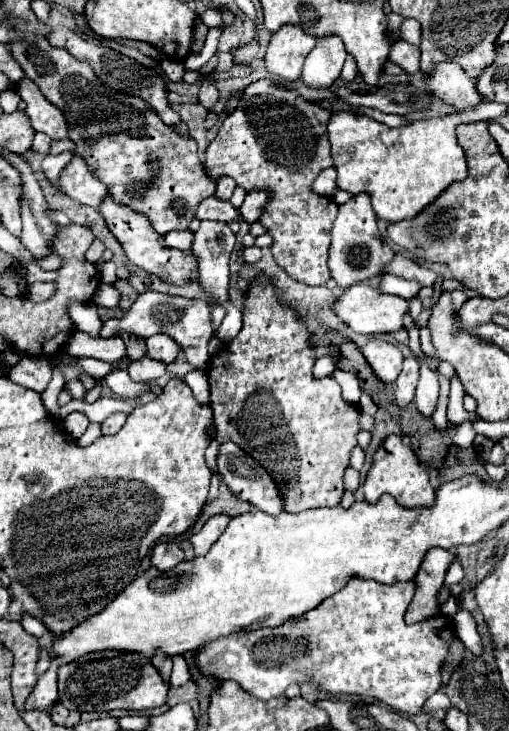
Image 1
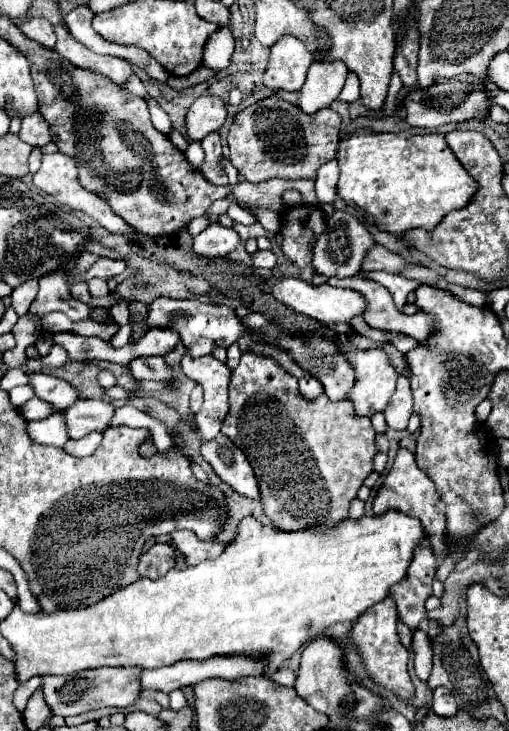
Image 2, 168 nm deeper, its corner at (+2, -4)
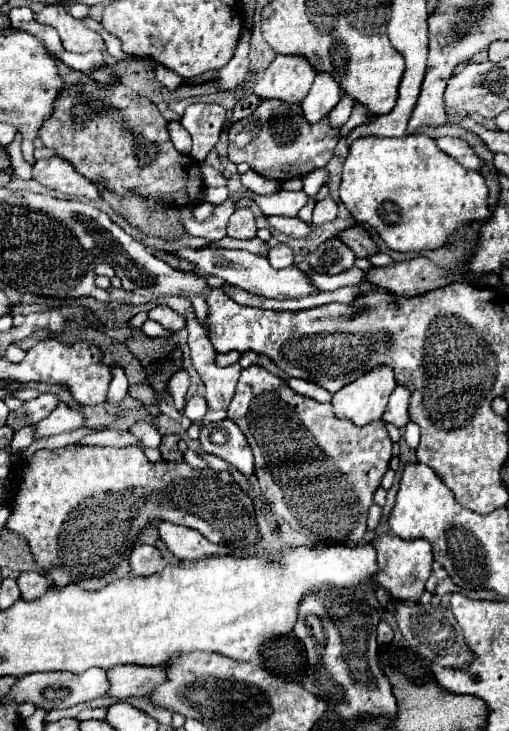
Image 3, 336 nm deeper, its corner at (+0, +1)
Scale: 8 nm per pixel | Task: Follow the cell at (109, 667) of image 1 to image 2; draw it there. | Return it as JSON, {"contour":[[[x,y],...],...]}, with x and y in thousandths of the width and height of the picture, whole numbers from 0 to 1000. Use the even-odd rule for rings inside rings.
{"contour":[[[196,912],[126,926],[83,929],[86,959],[106,978],[157,978],[196,967],[251,967],[275,953],[275,912]]]}

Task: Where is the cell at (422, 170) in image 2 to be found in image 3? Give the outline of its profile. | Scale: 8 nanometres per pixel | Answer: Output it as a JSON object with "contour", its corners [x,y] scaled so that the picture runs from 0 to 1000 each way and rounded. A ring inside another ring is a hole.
{"contour":[[[837,183],[695,192],[676,219],[668,274],[707,306],[739,312],[762,339],[782,345],[864,339],[896,312],[963,295],[951,241],[904,227]]]}

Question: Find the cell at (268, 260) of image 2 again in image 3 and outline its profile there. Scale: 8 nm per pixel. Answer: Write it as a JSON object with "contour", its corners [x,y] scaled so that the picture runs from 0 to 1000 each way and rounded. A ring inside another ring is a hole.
{"contour":[[[546,334],[538,339],[530,339],[527,345],[527,356],[538,367],[562,367],[570,361],[578,361],[574,356],[574,342],[562,337],[562,334]]]}

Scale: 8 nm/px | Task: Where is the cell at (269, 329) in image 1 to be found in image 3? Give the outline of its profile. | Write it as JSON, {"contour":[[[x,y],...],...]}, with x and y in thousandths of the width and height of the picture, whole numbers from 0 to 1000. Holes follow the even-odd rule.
{"contour":[[[503,498],[475,503],[464,539],[448,558],[448,572],[475,588],[495,613],[511,670],[538,703],[621,744],[695,744],[715,736],[719,700],[731,689],[731,676],[747,665],[747,654],[762,643],[770,627],[770,602],[750,575],[703,585],[684,572],[656,569],[652,553],[629,553],[582,539],[562,520]]]}

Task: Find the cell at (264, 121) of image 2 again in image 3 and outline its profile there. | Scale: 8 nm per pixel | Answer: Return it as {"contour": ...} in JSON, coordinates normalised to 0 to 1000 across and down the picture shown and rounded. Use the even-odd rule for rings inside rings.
{"contour":[[[523,137],[523,142],[538,142],[534,148],[511,148],[499,153],[499,172],[472,172],[472,167],[452,175],[452,200],[448,216],[460,224],[483,222],[499,235],[538,244],[538,246],[570,246],[613,235],[617,230],[640,227],[656,211],[656,202],[668,192],[668,175],[648,172],[644,159],[609,170],[593,159],[589,142],[562,142],[554,137]]]}

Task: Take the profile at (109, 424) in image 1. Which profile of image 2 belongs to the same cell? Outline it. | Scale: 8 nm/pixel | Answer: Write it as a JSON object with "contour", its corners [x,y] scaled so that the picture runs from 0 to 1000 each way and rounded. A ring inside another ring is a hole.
{"contour":[[[153,546],[141,557],[126,562],[130,568],[130,587],[138,601],[157,601],[181,590],[204,590],[212,576],[224,568],[224,557],[196,546]]]}

